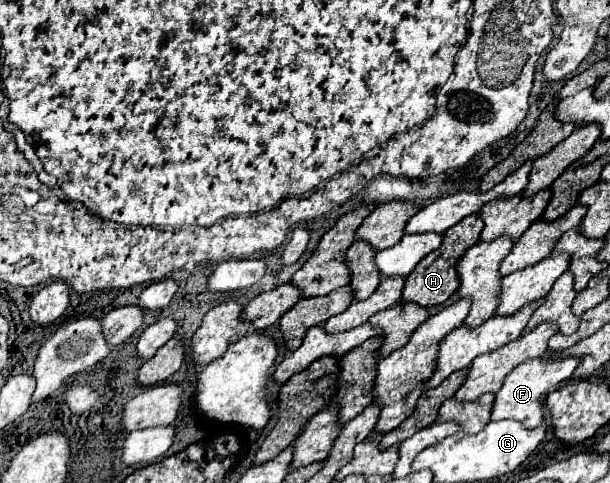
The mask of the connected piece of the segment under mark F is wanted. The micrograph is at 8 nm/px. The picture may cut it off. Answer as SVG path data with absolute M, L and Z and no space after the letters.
M528 359L522 365L514 367L512 373L506 375L502 389L496 393L496 401L492 407L492 415L490 421L500 421L500 419L516 419L520 423L524 423L524 427L538 427L542 423L542 405L544 399L550 391L554 391L564 379L572 377L572 371L576 369L578 359L562 359L562 361L554 361L554 363L542 363L542 359Z

